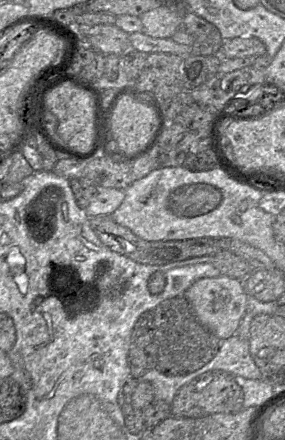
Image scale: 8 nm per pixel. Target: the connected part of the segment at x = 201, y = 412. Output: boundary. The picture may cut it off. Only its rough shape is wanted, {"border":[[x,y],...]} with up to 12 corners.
{"border":[[207,371],[182,386],[171,415],[243,410],[235,377]]}

